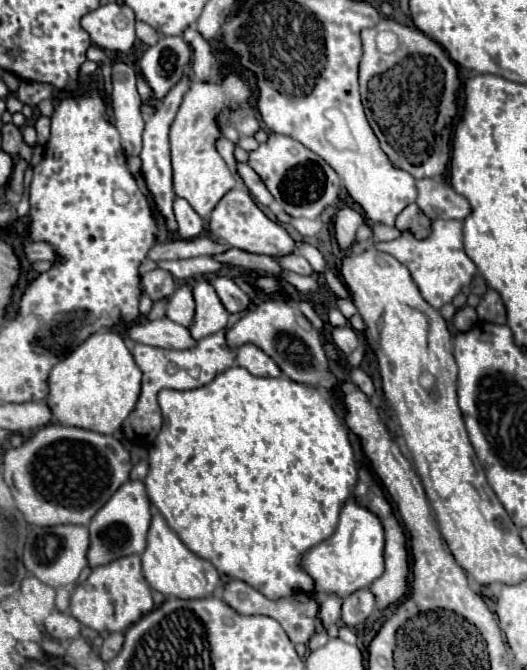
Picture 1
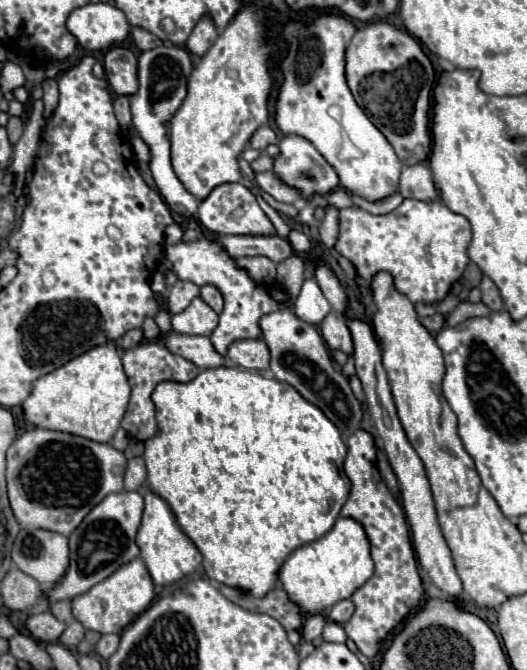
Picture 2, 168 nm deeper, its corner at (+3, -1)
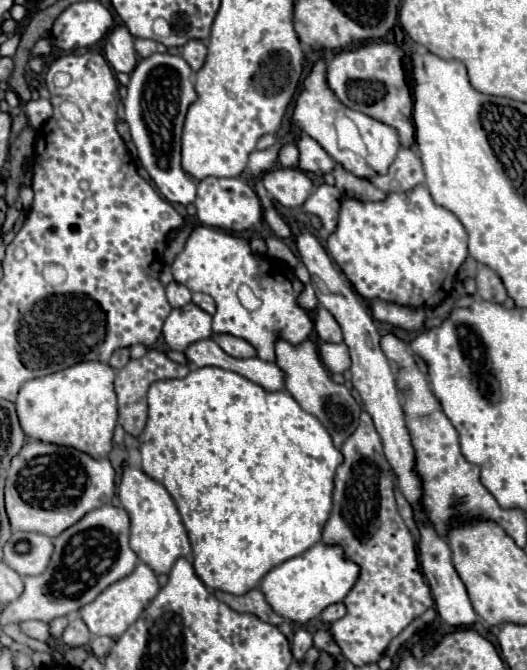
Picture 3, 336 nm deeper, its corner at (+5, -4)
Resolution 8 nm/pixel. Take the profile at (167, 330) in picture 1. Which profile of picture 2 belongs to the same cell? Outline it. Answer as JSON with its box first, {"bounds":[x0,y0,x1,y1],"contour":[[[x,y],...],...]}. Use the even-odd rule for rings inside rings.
{"bounds":[160,329,224,369],"contour":[[[172,329],[160,341],[164,343],[166,349],[170,349],[172,353],[176,353],[176,355],[192,361],[200,369],[220,367],[224,363],[224,359],[214,351],[214,347],[212,347],[212,343],[210,343],[208,337],[182,335],[182,333],[176,333]]]}

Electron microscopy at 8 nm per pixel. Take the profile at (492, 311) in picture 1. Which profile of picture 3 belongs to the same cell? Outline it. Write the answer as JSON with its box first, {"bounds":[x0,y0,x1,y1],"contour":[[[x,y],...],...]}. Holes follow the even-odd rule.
{"bounds":[476,266,508,302],"contour":[[[488,266],[478,268],[476,286],[478,286],[478,296],[488,302],[504,302],[508,298],[508,292],[504,290],[500,276],[494,270],[490,270]]]}

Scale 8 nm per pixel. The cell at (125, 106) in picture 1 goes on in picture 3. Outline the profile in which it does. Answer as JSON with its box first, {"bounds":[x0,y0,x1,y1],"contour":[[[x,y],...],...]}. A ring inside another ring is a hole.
{"bounds":[104,26,138,74],"contour":[[[116,26],[106,38],[104,54],[114,72],[130,74],[138,62],[134,50],[134,36],[128,32],[126,26]]]}

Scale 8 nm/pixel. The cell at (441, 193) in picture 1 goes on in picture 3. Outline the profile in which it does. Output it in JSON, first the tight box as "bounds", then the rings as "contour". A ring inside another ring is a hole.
{"bounds":[368,148,424,192],"contour":[[[400,148],[388,172],[374,174],[368,180],[384,192],[408,192],[410,188],[424,184],[422,162],[412,148]]]}

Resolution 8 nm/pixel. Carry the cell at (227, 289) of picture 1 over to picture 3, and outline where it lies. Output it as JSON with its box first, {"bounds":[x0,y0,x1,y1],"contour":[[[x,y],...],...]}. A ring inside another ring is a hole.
{"bounds":[192,292,216,314],"contour":[[[194,292],[192,294],[192,302],[196,304],[196,306],[200,306],[204,312],[208,312],[208,314],[214,314],[216,312],[216,306],[214,306],[214,300],[208,296],[208,294],[202,294],[202,292]]]}

